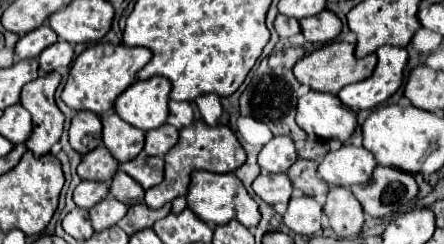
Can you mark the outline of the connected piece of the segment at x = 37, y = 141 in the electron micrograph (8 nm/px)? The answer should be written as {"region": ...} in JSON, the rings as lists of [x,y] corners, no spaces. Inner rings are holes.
{"region":[[[46,73],[24,85],[20,103],[32,115],[32,135],[26,147],[34,155],[50,153],[50,147],[60,139],[64,127],[64,115],[56,107],[54,93],[60,85],[60,73]]]}

